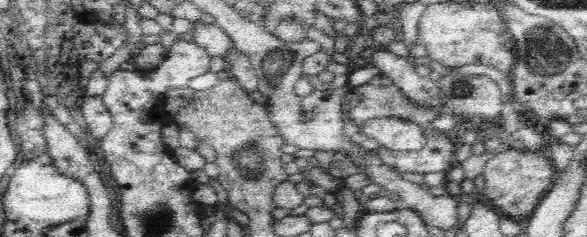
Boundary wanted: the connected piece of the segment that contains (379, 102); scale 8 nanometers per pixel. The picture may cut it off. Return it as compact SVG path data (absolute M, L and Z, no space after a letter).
M377 76L363 86L352 88L342 107L342 112L351 111L353 120L359 126L371 118L386 114L416 116L416 120L436 120L441 115L435 108L423 106L407 98L396 84L384 76Z

